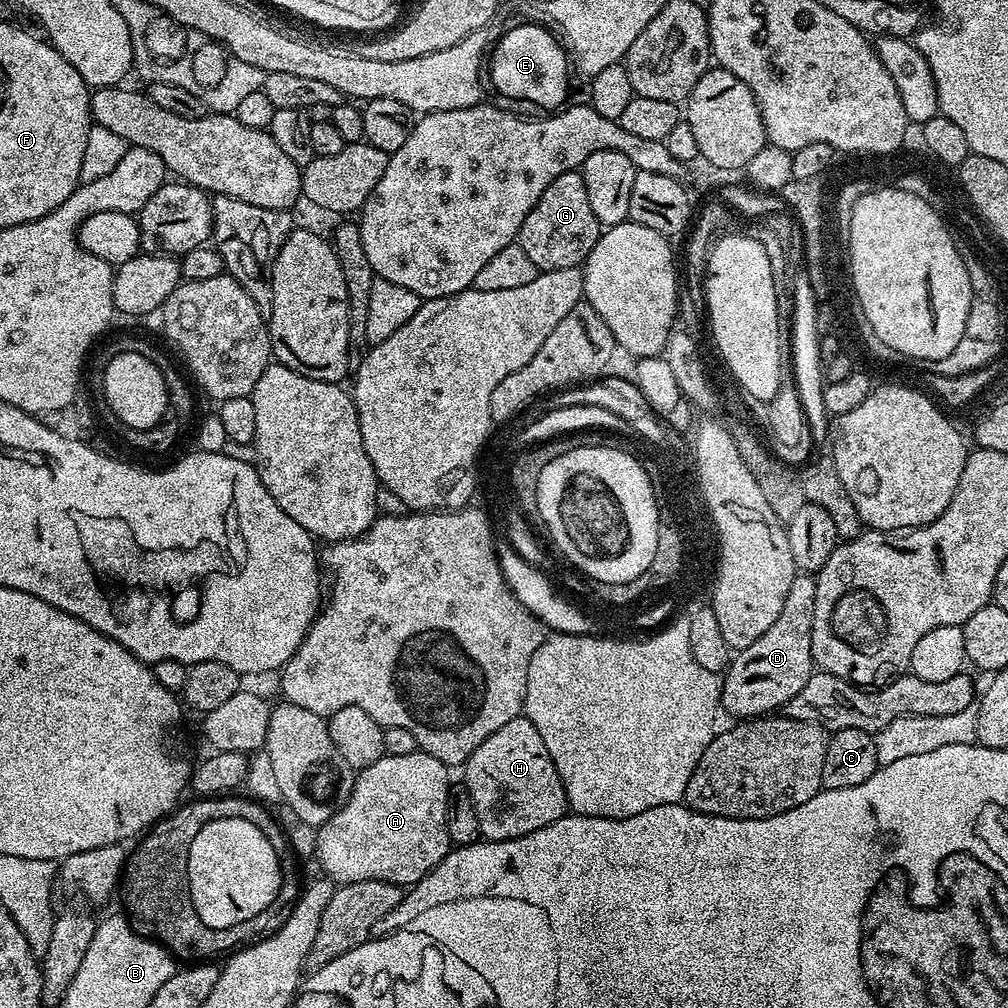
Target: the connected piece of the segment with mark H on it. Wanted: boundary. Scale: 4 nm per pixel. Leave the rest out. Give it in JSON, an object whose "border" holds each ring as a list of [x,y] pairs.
{"border":[[[521,714],[502,730],[494,730],[463,765],[463,787],[468,789],[478,814],[480,835],[486,840],[513,840],[530,834],[550,822],[558,822],[569,811],[566,790],[558,770],[542,742],[542,734],[534,730],[534,722]]]}

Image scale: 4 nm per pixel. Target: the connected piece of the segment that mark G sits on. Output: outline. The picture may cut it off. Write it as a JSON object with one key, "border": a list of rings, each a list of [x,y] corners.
{"border":[[[579,171],[567,172],[558,174],[558,178],[542,190],[542,198],[538,198],[534,210],[526,214],[526,222],[522,222],[518,243],[537,270],[578,268],[588,259],[590,250],[594,250],[601,231],[602,226],[590,206],[583,175]]]}

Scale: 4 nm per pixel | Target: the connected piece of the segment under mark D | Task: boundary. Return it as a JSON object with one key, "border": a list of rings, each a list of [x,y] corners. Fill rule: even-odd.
{"border":[[[798,574],[790,586],[790,594],[786,594],[786,603],[782,606],[782,614],[774,621],[774,626],[758,638],[749,648],[741,648],[735,653],[722,676],[720,702],[723,711],[729,712],[732,718],[759,718],[765,714],[775,713],[783,709],[806,686],[806,682],[814,671],[812,658],[812,619],[814,618],[814,598],[816,597],[816,577],[812,574]]]}

